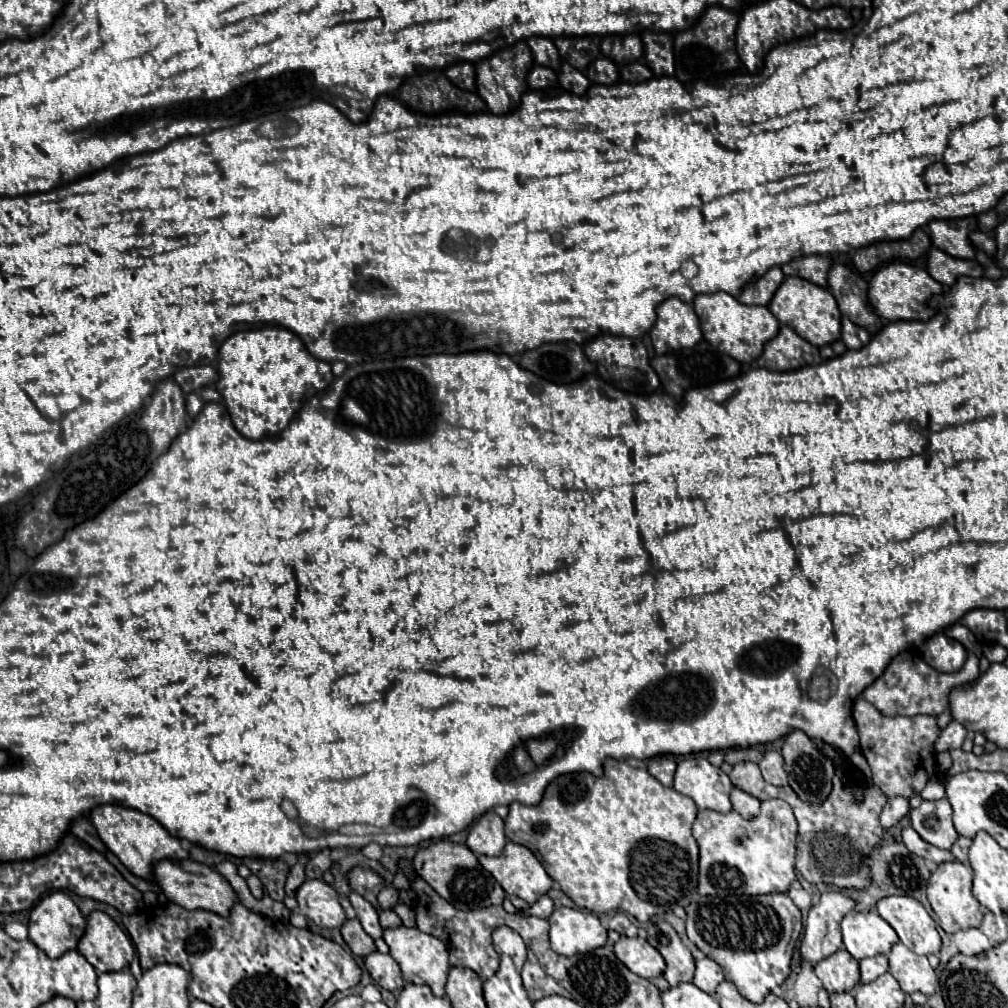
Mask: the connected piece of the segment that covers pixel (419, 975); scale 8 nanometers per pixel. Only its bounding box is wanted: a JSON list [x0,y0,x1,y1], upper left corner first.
[384,925,450,997]

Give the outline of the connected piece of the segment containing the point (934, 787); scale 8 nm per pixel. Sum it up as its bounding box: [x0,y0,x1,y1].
[920,783,946,801]

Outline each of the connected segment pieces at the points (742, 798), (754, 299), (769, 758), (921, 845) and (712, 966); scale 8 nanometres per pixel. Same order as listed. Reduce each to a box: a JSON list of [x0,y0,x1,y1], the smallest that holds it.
[[730,787,760,819],[738,267,784,305],[758,751,788,787],[902,827,954,863],[692,957,724,995]]

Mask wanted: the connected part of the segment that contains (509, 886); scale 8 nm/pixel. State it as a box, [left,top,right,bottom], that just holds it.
[478,841,552,903]

